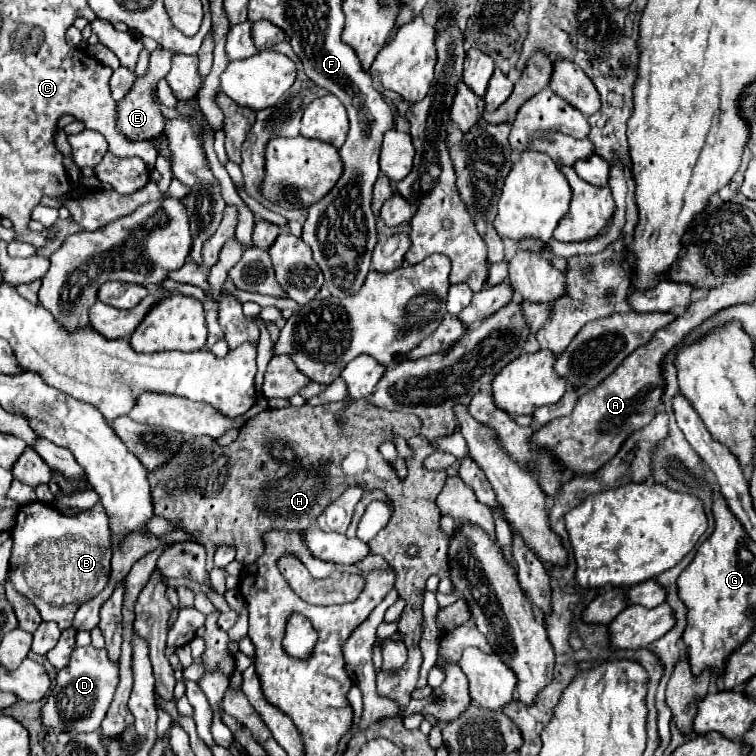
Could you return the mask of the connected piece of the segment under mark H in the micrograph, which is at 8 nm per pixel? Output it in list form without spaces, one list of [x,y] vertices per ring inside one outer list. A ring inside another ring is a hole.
[[[343,400],[343,402],[323,404],[323,406],[309,406],[309,404],[305,404],[305,406],[301,406],[301,408],[295,408],[295,406],[284,409],[268,408],[265,412],[262,412],[253,418],[251,422],[245,422],[245,424],[241,426],[241,430],[239,430],[239,440],[231,442],[231,444],[225,446],[225,448],[217,446],[217,442],[215,442],[213,438],[193,438],[193,440],[187,440],[187,442],[183,444],[183,450],[179,450],[179,458],[175,458],[175,462],[169,462],[167,466],[163,466],[163,470],[155,470],[155,474],[149,474],[149,484],[151,484],[151,492],[153,492],[153,496],[155,496],[155,516],[163,516],[163,518],[167,518],[167,520],[181,520],[181,528],[185,528],[185,530],[193,530],[193,532],[199,532],[199,534],[201,534],[201,544],[203,544],[203,546],[207,548],[207,552],[209,552],[209,554],[207,554],[206,562],[207,572],[209,573],[215,566],[213,562],[213,552],[215,552],[215,548],[221,546],[221,544],[235,546],[235,548],[237,548],[237,562],[241,562],[243,566],[249,566],[249,564],[257,562],[257,560],[259,560],[259,554],[263,554],[263,550],[265,550],[265,546],[263,546],[263,544],[265,544],[265,542],[263,542],[263,534],[265,534],[265,532],[275,530],[275,528],[283,528],[283,530],[307,530],[311,524],[315,524],[317,516],[325,510],[325,504],[331,504],[337,496],[341,496],[341,490],[347,490],[349,486],[383,488],[385,494],[387,494],[387,496],[393,500],[393,504],[395,504],[395,514],[391,516],[389,526],[385,526],[385,528],[383,528],[383,530],[371,540],[371,554],[379,554],[379,556],[383,556],[383,558],[389,562],[389,566],[395,570],[395,576],[397,576],[395,588],[397,588],[399,596],[405,598],[405,602],[407,602],[407,606],[405,606],[401,618],[399,618],[399,632],[405,634],[403,642],[405,642],[405,646],[407,646],[407,650],[409,650],[409,660],[407,660],[407,666],[403,666],[403,670],[397,670],[395,674],[377,672],[377,694],[383,696],[383,698],[395,700],[397,704],[409,704],[409,700],[411,700],[411,692],[415,690],[415,684],[417,684],[417,678],[419,678],[419,666],[421,666],[421,662],[423,662],[423,660],[421,660],[421,650],[419,650],[417,646],[419,646],[419,638],[421,638],[421,622],[423,622],[423,616],[421,616],[421,604],[423,604],[425,580],[427,580],[431,574],[437,574],[437,576],[449,574],[449,562],[447,562],[449,538],[439,530],[439,510],[437,510],[437,506],[435,506],[435,498],[437,498],[439,488],[443,486],[447,474],[435,470],[435,480],[415,482],[415,484],[403,484],[403,482],[397,478],[397,474],[395,474],[395,470],[391,468],[391,464],[385,464],[383,456],[379,454],[379,444],[385,442],[385,440],[391,440],[391,434],[399,434],[399,436],[403,436],[403,438],[407,438],[407,440],[413,438],[413,436],[417,436],[417,432],[419,432],[419,418],[413,418],[411,414],[407,416],[407,414],[399,414],[399,412],[389,412],[388,410],[379,409],[381,408],[371,406],[371,404],[365,402],[365,400],[355,400],[355,402]],[[411,544],[417,544],[417,546],[419,546],[419,554],[417,554],[415,558],[409,558],[409,556],[405,554],[407,546],[411,546]]]

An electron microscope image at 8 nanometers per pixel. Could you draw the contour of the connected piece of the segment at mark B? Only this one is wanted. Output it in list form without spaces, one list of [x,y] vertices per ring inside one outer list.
[[[31,502],[19,508],[17,520],[13,526],[13,550],[9,558],[9,580],[13,588],[29,598],[35,606],[37,600],[43,600],[59,610],[59,606],[73,606],[79,608],[83,602],[95,598],[99,592],[105,590],[111,574],[111,534],[107,526],[107,516],[103,514],[103,506],[95,504],[93,508],[77,514],[65,516],[57,512],[53,506],[43,502]]]

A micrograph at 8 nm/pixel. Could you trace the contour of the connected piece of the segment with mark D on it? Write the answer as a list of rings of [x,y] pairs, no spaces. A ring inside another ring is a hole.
[[[93,646],[75,648],[71,660],[57,674],[57,686],[51,688],[47,704],[41,708],[41,722],[55,730],[67,730],[73,734],[91,732],[101,726],[107,706],[115,694],[119,682],[119,668],[109,662],[105,650],[95,650]]]

